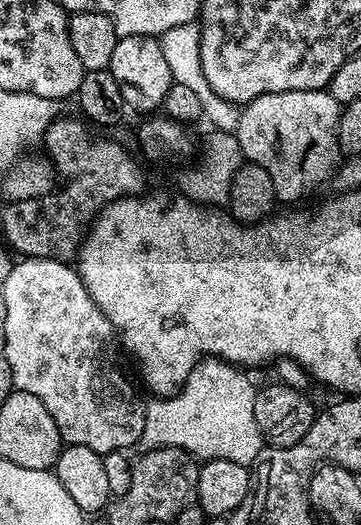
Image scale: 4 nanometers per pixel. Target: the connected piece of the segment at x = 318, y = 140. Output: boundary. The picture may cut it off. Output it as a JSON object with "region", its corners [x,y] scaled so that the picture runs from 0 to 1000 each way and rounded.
{"region":[[[795,173],[748,177],[673,198],[659,246],[648,251],[668,297],[684,309],[712,310],[759,345],[767,381],[778,389],[809,387],[839,371],[853,371],[884,349],[922,339],[947,303],[942,270],[931,259],[947,198],[914,175],[895,173]]]}

